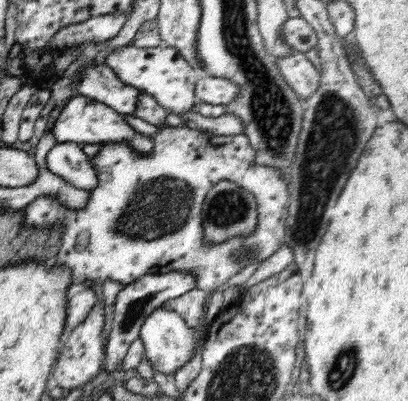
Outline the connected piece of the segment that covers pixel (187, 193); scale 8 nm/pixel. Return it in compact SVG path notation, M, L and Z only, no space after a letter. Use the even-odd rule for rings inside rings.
M160 126L154 134L147 137L152 140L153 146L150 151L145 154L138 152L130 142L126 140L120 141L109 141L102 142L98 146L97 153L90 158L90 166L94 170L97 182L93 188L87 190L87 200L82 207L72 208L62 204L60 198L54 195L39 195L36 196L26 207L21 209L21 229L23 231L52 231L55 229L59 233L59 248L57 255L50 261L51 265L55 269L65 269L69 273L70 283L69 285L80 285L84 283L86 286L94 285L106 285L110 287L112 283L119 283L120 285L128 285L132 283L135 279L140 276L150 274L150 275L162 275L168 272L185 273L185 275L191 275L193 279L193 288L210 291L218 285L224 283L229 277L232 277L236 272L240 271L244 267L241 267L241 261L235 259L235 253L238 250L248 250L254 246L258 248L258 260L263 261L267 257L270 257L272 253L280 247L280 245L285 243L285 231L287 230L287 208L288 208L288 178L283 177L280 172L272 170L270 168L262 168L255 166L253 163L254 150L245 135L240 134L230 134L230 135L214 135L206 134L205 132L198 131L196 129L189 128L188 126ZM220 180L230 180L237 182L245 190L248 190L252 195L254 195L257 203L257 222L253 227L253 230L244 236L232 236L231 239L224 240L220 243L208 242L206 236L204 236L204 224L203 224L203 201L207 191Z

